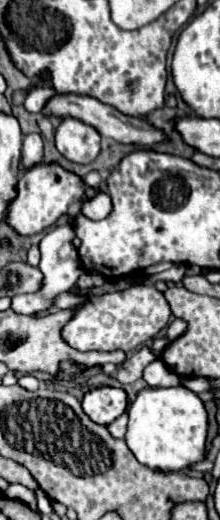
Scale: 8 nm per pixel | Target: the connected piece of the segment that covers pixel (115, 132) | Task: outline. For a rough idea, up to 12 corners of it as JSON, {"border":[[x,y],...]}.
{"border":[[54,94],[44,116],[72,116],[100,136],[150,146],[164,134],[90,96]]}

